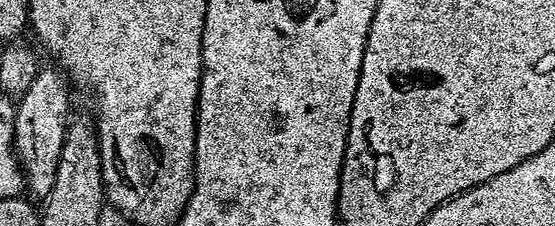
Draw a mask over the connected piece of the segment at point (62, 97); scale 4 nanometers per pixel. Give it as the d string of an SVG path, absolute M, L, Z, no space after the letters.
M41 68L30 87L18 97L16 105L16 144L18 164L23 172L27 192L46 195L54 187L54 175L64 146L68 117L69 82L59 68Z

